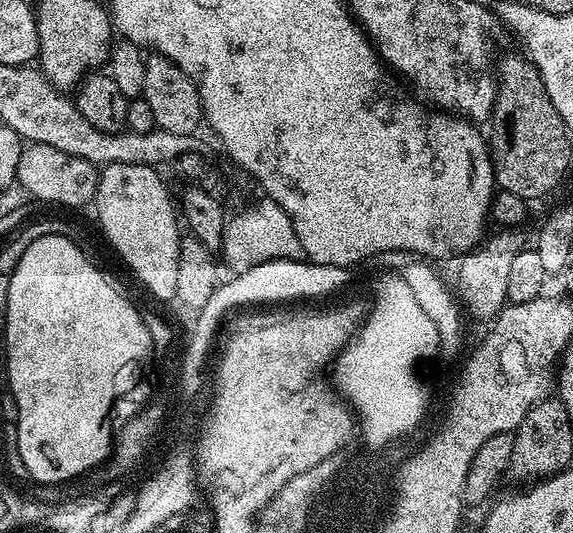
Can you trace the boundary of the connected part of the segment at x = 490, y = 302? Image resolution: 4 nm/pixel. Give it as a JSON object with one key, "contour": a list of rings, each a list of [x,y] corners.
{"contour":[[[506,227],[498,232],[502,233],[496,234],[495,237],[487,236],[481,244],[467,253],[457,254],[453,258],[454,266],[450,269],[451,275],[454,276],[452,289],[457,300],[464,306],[465,312],[470,312],[478,321],[489,322],[502,312],[507,304],[510,264],[514,256],[527,244],[525,235],[518,233],[522,231],[517,228]]]}

